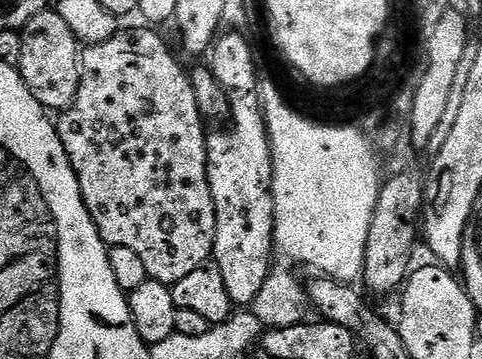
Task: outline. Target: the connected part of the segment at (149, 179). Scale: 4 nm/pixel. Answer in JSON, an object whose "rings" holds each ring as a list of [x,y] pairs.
{"rings":[[[141,26],[145,28],[129,28],[126,30],[117,31],[114,36],[107,42],[102,44],[91,44],[81,48],[81,69],[80,69],[80,86],[77,91],[77,97],[71,107],[64,109],[60,113],[61,120],[56,121],[57,133],[59,138],[63,142],[63,150],[67,154],[67,158],[71,162],[71,166],[75,170],[75,178],[79,182],[79,190],[83,194],[83,202],[87,206],[87,210],[91,214],[91,218],[95,222],[95,226],[99,230],[102,240],[105,241],[109,248],[118,248],[119,246],[127,246],[127,250],[132,250],[133,253],[139,254],[140,260],[143,262],[143,266],[147,266],[147,274],[150,280],[158,280],[167,285],[173,285],[175,282],[179,282],[179,278],[187,278],[187,274],[192,274],[194,270],[206,267],[210,263],[213,255],[213,243],[215,242],[215,202],[211,198],[211,186],[209,185],[209,179],[207,178],[207,150],[209,149],[207,143],[207,124],[206,121],[201,119],[201,111],[199,106],[195,102],[195,92],[193,90],[193,81],[188,71],[184,72],[181,69],[181,64],[175,57],[169,53],[169,48],[165,44],[165,40],[160,36],[160,31],[153,29],[149,26]]]}

